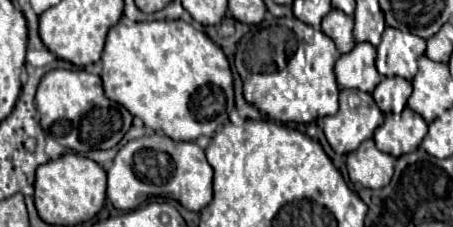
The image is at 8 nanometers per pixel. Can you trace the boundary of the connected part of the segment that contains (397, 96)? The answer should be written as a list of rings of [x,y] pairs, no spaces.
[[[383,77],[371,93],[383,113],[401,113],[412,93],[412,84],[403,77]]]

